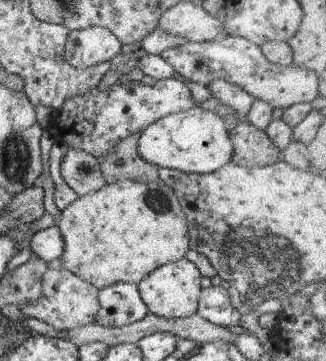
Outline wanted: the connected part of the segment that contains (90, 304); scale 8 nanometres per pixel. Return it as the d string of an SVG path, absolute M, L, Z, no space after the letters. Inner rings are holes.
M45 268L42 279L42 295L34 304L20 307L25 317L31 316L41 322L52 325L56 330L70 330L74 327L83 327L88 323L95 323L96 315L100 310L99 290L92 283L84 281L78 275L62 269Z

